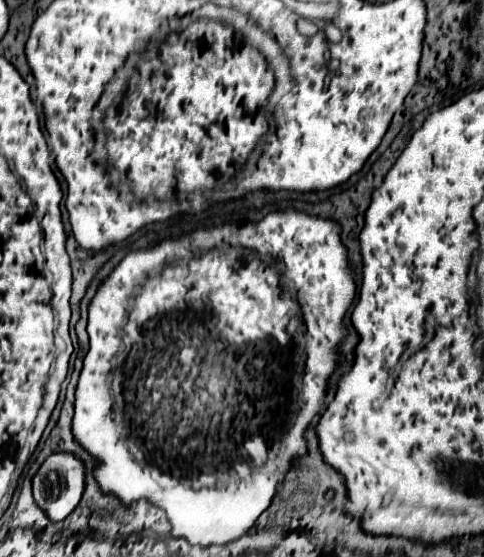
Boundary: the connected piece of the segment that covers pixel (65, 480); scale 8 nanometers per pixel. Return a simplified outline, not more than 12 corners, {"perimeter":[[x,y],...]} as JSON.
{"perimeter":[[53,453],[33,479],[37,505],[63,521],[85,491],[85,463]]}

